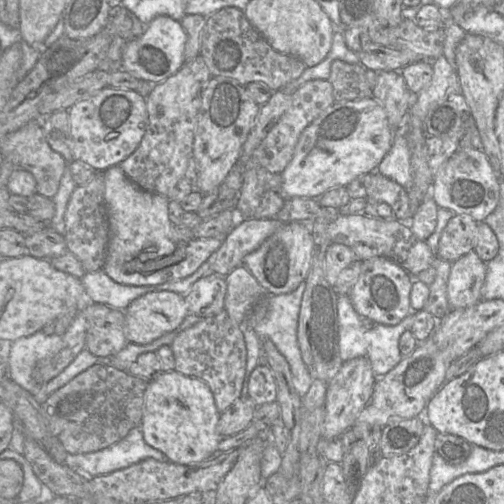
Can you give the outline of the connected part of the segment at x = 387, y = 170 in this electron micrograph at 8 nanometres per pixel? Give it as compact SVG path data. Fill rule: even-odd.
M394 131L392 146L378 165L377 171L404 188L410 187L411 165L407 133Z

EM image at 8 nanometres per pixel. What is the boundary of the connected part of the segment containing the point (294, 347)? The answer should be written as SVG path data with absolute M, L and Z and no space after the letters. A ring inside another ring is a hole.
M306 280L301 282L297 289L290 293L279 295L269 294L267 315L254 326L254 331L259 338L270 339L288 362L293 386L301 398L308 392L313 381L303 362L297 340L298 318L305 288Z

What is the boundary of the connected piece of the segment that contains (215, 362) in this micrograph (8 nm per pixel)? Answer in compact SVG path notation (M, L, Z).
M225 309L216 315L201 318L192 327L180 332L170 347L175 360L174 370L203 380L213 394L219 413L240 397L247 357L243 326L232 321Z

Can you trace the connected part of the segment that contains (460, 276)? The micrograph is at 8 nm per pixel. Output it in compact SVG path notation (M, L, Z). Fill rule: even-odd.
M473 250L453 262L447 283L450 310L478 303L485 275L486 263Z

